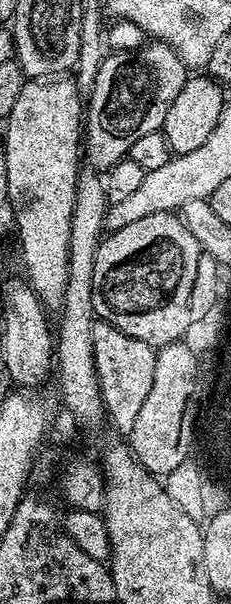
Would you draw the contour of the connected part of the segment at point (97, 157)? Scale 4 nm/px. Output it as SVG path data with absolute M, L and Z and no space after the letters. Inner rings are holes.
M159 41L149 42L139 51L118 51L109 54L101 61L96 80L86 99L86 122L82 127L82 143L86 148L86 159L97 172L107 172L119 159L127 156L130 145L138 141L146 133L154 133L164 126L166 109L174 105L174 97L178 97L178 89L190 77L189 68L174 53L170 45Z

